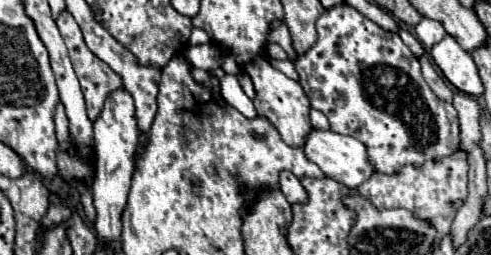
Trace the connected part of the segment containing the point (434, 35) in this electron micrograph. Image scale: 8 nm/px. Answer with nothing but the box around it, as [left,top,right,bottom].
[415,17,447,49]

